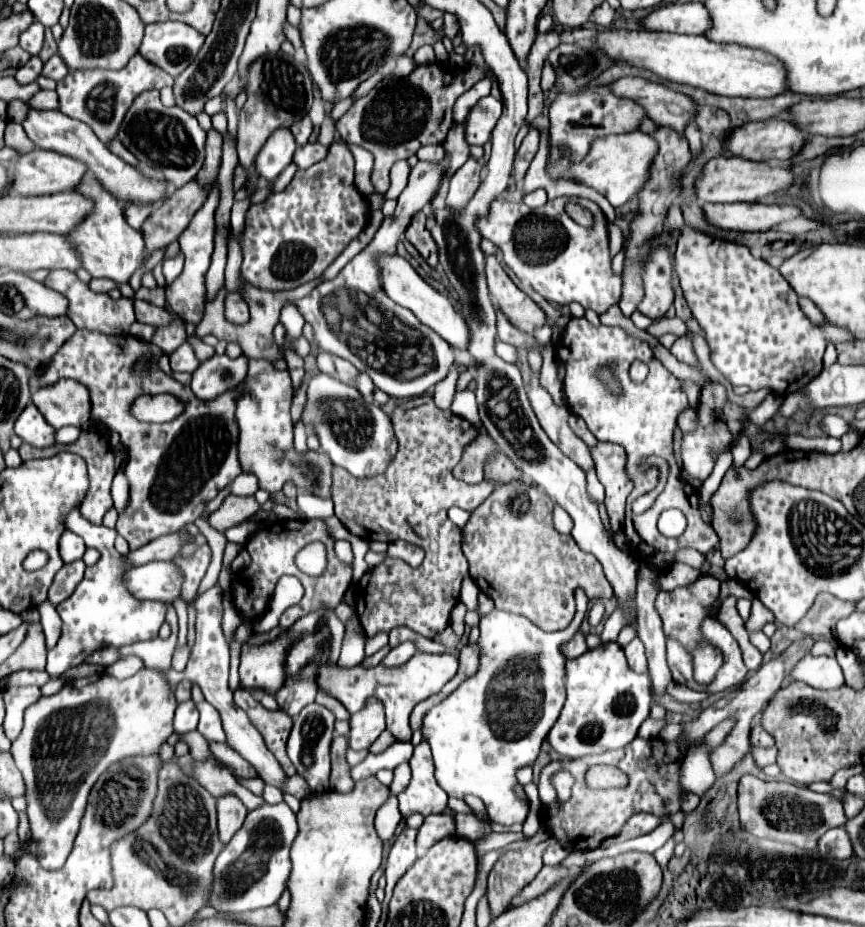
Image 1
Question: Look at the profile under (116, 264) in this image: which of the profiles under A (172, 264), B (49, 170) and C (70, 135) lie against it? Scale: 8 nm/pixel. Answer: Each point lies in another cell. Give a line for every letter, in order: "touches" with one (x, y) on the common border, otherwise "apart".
A: apart
B: touches (82, 181)
C: touches (103, 186)

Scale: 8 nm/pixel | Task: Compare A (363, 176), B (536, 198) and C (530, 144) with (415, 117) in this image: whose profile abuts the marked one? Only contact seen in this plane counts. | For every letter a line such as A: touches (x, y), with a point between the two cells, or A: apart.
A: touches (373, 162)
B: apart
C: apart

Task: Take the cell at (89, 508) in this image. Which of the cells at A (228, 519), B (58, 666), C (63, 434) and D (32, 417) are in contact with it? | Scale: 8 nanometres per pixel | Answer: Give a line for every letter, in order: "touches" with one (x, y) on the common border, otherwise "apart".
A: apart
B: touches (87, 518)
C: touches (71, 442)
D: touches (38, 447)

